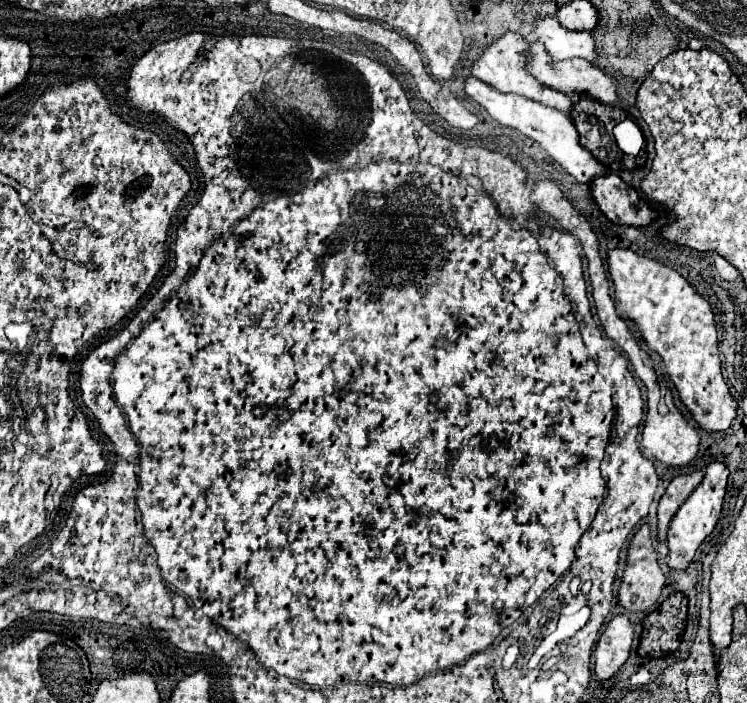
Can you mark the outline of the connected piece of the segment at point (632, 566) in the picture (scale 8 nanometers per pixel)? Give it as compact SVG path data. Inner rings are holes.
M642 524L638 528L638 532L634 534L630 546L628 546L622 584L618 588L618 602L620 602L620 606L624 610L628 610L628 612L644 612L658 600L666 578L664 578L664 574L662 574L662 570L660 570L656 560L658 560L658 554L654 552L654 546L652 546L650 528L648 528L648 524Z

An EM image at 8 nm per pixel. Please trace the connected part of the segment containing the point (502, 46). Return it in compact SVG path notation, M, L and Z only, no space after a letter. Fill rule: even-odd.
M508 32L504 34L502 38L498 38L496 42L492 42L484 54L474 62L472 66L472 76L476 76L478 80L482 80L484 84L500 90L500 92L516 92L516 94L522 94L530 100L536 100L540 104L546 104L550 108L558 108L560 112L564 114L570 114L572 112L572 98L570 96L564 96L560 92L554 92L552 88L540 84L528 70L526 70L526 64L528 64L528 42L524 38L520 38L518 34L514 32Z

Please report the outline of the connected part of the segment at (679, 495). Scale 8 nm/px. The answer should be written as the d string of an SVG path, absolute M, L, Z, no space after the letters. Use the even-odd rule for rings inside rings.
M696 470L686 476L676 476L666 488L658 506L658 540L660 542L666 540L666 532L668 532L672 516L678 512L678 508L686 502L686 498L694 492L694 488L700 482L702 482L702 472Z

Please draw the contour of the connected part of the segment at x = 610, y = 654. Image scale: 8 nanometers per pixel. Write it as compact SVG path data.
M614 616L608 628L602 632L594 648L594 674L600 682L610 680L628 660L632 636L634 630L626 616Z

